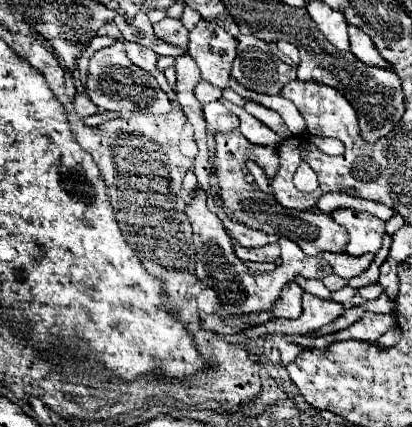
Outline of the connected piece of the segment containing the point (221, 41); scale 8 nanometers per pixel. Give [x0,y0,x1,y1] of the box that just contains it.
[188,19,236,89]

